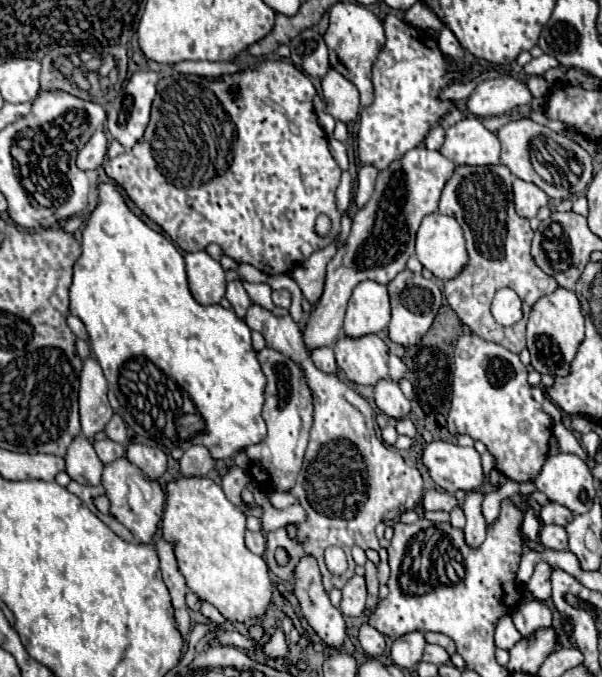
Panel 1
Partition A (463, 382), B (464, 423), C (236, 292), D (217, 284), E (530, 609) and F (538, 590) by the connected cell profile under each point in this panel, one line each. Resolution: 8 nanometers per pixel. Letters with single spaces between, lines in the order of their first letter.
A B
C
D
E
F

